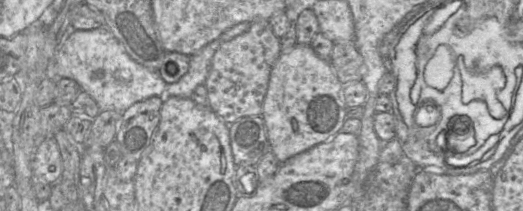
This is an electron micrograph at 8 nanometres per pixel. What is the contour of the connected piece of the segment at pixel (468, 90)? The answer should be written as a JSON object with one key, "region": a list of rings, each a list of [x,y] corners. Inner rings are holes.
{"region":[[[463,56],[456,58],[456,66],[460,70],[462,80],[462,103],[469,104],[473,100],[483,100],[493,118],[505,116],[506,109],[497,98],[497,92],[506,84],[502,68],[493,66],[483,73],[471,72],[465,66]]]}

